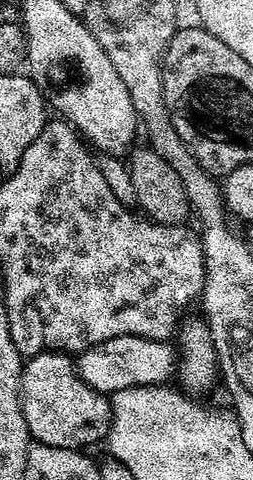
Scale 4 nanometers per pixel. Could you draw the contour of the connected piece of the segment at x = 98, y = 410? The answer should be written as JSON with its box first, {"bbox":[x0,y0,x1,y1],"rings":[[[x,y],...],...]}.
{"bbox":[22,351,110,451],"rings":[[[61,351],[40,352],[23,364],[22,410],[31,438],[39,445],[82,451],[87,448],[85,445],[94,445],[97,441],[105,442],[110,435],[110,397],[88,387],[88,383],[84,383],[84,379],[78,376],[75,362]]]}

